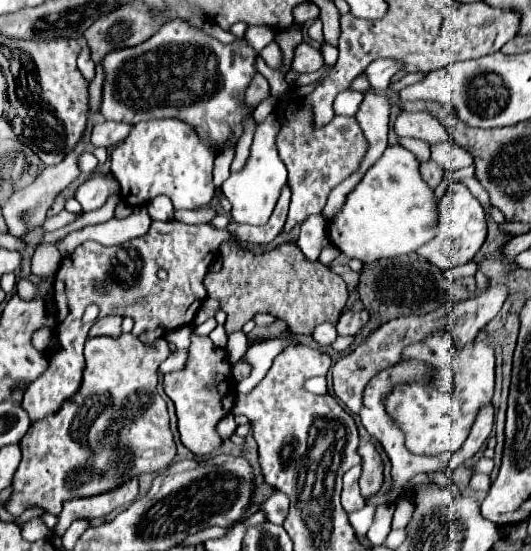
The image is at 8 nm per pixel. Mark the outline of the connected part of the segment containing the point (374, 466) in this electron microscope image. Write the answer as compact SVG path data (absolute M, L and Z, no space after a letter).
M360 443L358 447L362 455L362 475L360 475L360 491L364 497L374 495L382 485L382 459L372 443Z

